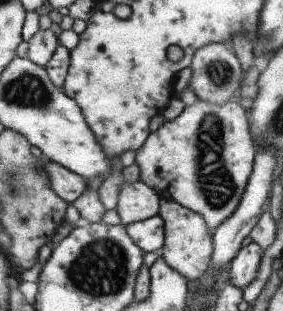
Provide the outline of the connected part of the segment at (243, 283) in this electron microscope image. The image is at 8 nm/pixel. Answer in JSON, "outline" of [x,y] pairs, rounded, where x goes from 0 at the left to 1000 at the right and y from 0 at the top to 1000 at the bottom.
{"outline":[[[894,778],[848,797],[813,836],[802,907],[859,932],[905,897],[926,797]]]}

